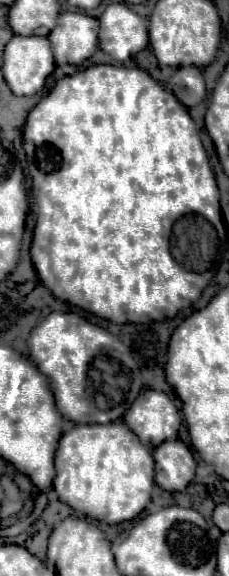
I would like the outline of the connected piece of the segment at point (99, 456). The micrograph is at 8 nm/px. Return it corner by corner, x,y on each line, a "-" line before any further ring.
109,423
109,425
75,425
71,431
63,433
57,457
55,457
55,479
53,489
63,503
67,503
73,511
97,519
101,523
123,523
131,521
145,509
151,499
153,491
153,475
155,475
155,461
145,445
137,441
137,435
123,423

